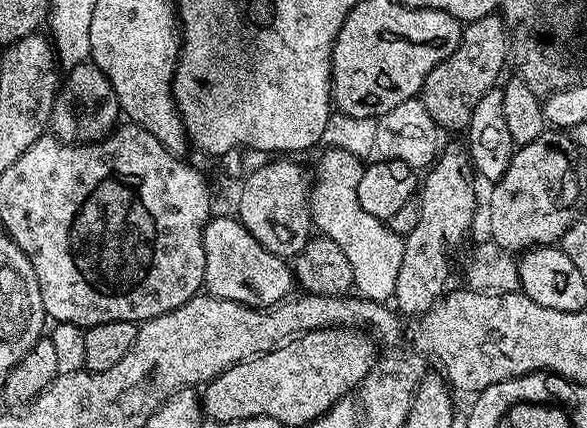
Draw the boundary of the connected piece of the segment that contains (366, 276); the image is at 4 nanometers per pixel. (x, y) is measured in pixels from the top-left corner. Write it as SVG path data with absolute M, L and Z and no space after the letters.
M325 148L320 162L314 169L315 180L312 181L312 223L323 236L329 237L338 247L342 247L342 255L350 262L352 284L359 296L379 301L391 302L394 298L394 287L398 284L398 270L402 268L402 251L404 238L398 236L385 222L378 220L367 211L362 211L362 203L358 203L358 179L362 179L364 165L361 158L350 155L350 151Z

